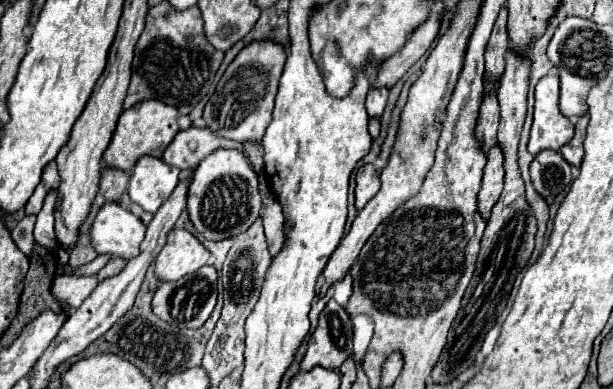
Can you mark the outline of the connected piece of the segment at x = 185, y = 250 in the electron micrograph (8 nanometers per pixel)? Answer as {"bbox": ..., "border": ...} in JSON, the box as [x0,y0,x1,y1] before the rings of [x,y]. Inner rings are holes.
{"bbox":[156,230,210,282],"border":[[[170,230],[166,246],[156,258],[156,278],[174,282],[208,264],[210,252],[188,230]]]}

